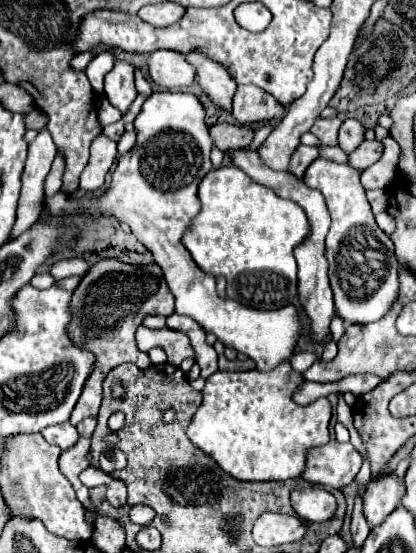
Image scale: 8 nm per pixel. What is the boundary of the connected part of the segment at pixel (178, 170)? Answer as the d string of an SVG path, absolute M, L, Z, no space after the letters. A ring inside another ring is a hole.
M157 91L143 103L141 113L135 117L135 133L137 133L135 147L117 161L117 169L113 171L111 185L103 195L99 197L83 195L77 199L65 191L59 191L53 197L43 199L43 213L47 213L49 217L87 215L93 219L115 217L119 221L125 221L135 233L135 237L139 237L139 241L143 241L143 245L151 249L155 263L163 269L165 281L171 293L175 295L175 313L193 317L207 333L215 333L217 339L223 341L225 347L235 347L239 353L245 353L247 357L251 357L259 371L271 371L283 361L289 361L289 357L293 355L297 347L297 341L301 337L301 327L303 327L297 307L287 305L287 307L273 309L273 311L259 311L259 309L245 307L243 303L233 301L233 299L221 299L213 289L213 275L203 273L197 267L197 263L191 259L189 251L183 249L181 239L191 227L193 217L201 209L201 201L197 197L199 183L211 171L209 153L213 147L213 141L209 137L209 127L205 125L205 109L201 101L193 93Z

